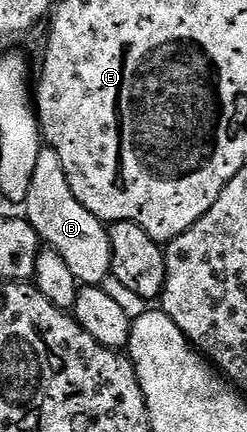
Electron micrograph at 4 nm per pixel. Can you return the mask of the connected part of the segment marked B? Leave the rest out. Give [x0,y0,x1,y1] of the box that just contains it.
[24,147,112,286]

